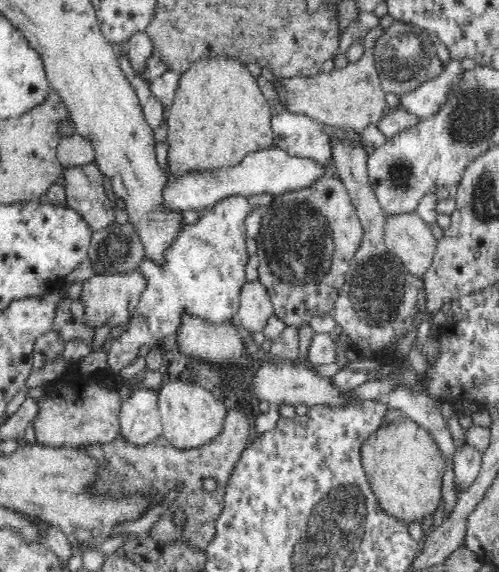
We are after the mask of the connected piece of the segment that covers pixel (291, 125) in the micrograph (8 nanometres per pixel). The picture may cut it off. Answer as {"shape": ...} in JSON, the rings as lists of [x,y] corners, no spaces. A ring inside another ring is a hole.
{"shape":[[[283,109],[271,118],[274,145],[291,156],[312,158],[322,166],[332,166],[331,138],[323,132],[323,124],[304,114]]]}

